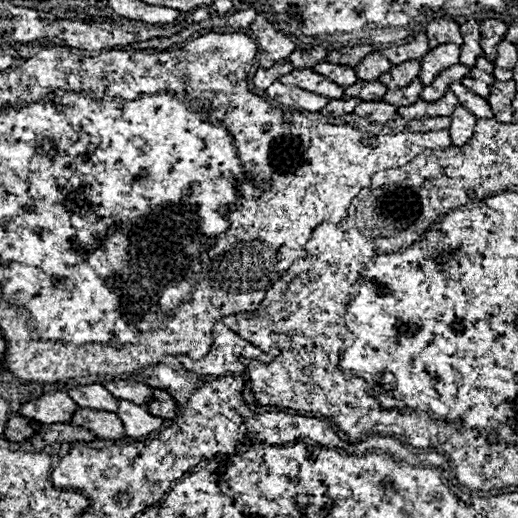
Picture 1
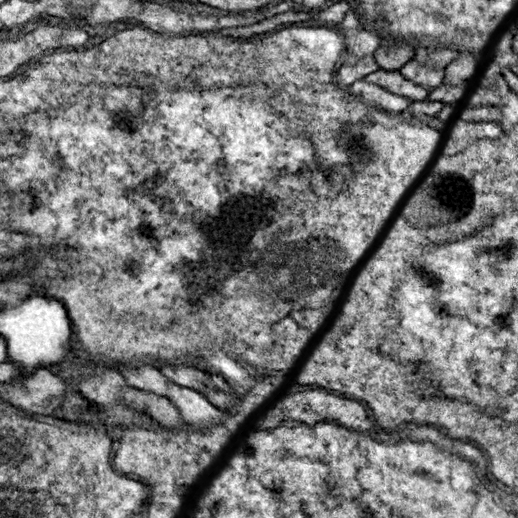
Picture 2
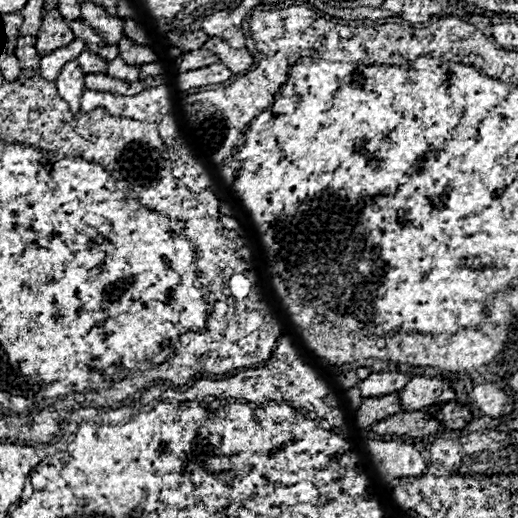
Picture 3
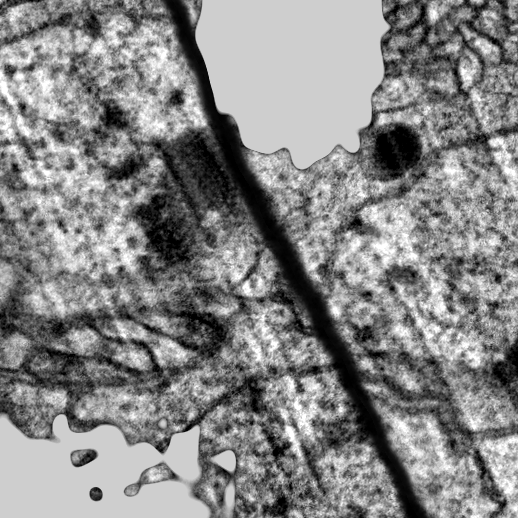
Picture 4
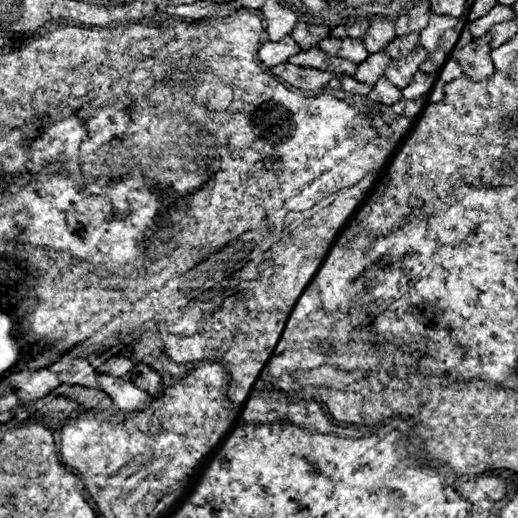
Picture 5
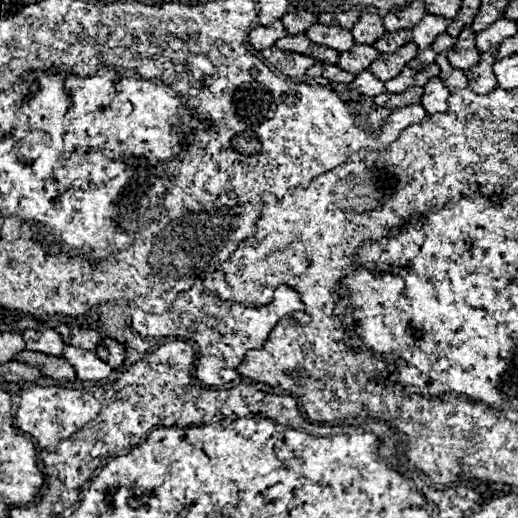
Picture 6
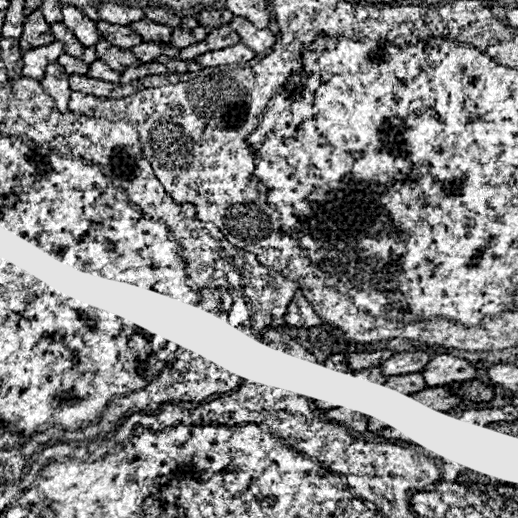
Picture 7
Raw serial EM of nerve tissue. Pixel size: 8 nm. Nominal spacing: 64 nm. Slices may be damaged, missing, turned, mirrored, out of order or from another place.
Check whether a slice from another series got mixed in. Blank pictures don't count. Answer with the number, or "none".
none

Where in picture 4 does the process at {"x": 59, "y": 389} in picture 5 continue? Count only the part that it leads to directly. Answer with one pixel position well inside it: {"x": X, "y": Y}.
{"x": 133, "y": 356}

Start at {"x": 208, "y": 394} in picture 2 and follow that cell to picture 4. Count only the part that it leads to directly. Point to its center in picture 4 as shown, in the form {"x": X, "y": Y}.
{"x": 201, "y": 335}

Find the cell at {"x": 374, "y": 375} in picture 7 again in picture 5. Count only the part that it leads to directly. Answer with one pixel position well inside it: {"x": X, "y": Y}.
{"x": 122, "y": 391}

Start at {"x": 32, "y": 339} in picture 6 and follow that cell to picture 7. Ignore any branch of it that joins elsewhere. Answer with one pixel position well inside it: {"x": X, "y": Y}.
{"x": 410, "y": 362}

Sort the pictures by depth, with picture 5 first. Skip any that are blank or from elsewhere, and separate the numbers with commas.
5, 6, 2, 1, 4, 3, 7

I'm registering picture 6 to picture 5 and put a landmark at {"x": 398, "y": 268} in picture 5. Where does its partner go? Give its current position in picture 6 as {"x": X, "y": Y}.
{"x": 390, "y": 276}

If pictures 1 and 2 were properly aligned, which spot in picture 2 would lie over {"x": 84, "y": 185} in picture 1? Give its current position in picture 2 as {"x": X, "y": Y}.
{"x": 160, "y": 172}

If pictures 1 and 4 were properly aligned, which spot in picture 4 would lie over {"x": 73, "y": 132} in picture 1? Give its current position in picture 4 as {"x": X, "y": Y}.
{"x": 110, "y": 55}

